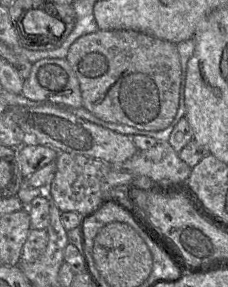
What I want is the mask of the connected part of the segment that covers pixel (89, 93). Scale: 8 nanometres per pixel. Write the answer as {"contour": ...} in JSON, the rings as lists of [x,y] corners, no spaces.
{"contour":[[[97,30],[79,37],[66,60],[78,79],[83,108],[99,119],[145,131],[161,131],[173,121],[179,108],[181,64],[177,46],[133,30]]]}

